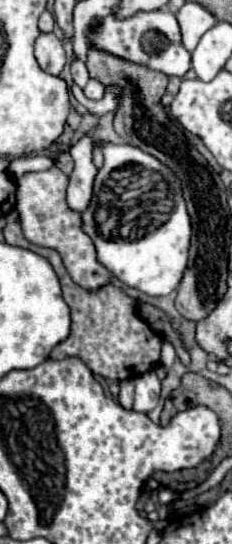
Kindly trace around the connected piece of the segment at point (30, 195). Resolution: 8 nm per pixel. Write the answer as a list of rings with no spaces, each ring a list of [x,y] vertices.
[[[50,167],[46,171],[38,171],[38,173],[28,173],[18,181],[16,209],[20,213],[22,233],[34,245],[56,249],[60,253],[62,263],[68,269],[70,277],[80,287],[94,293],[100,287],[110,283],[112,273],[98,263],[94,243],[82,229],[80,213],[74,213],[66,205],[66,187],[68,187],[68,175],[62,173],[58,167]]]

